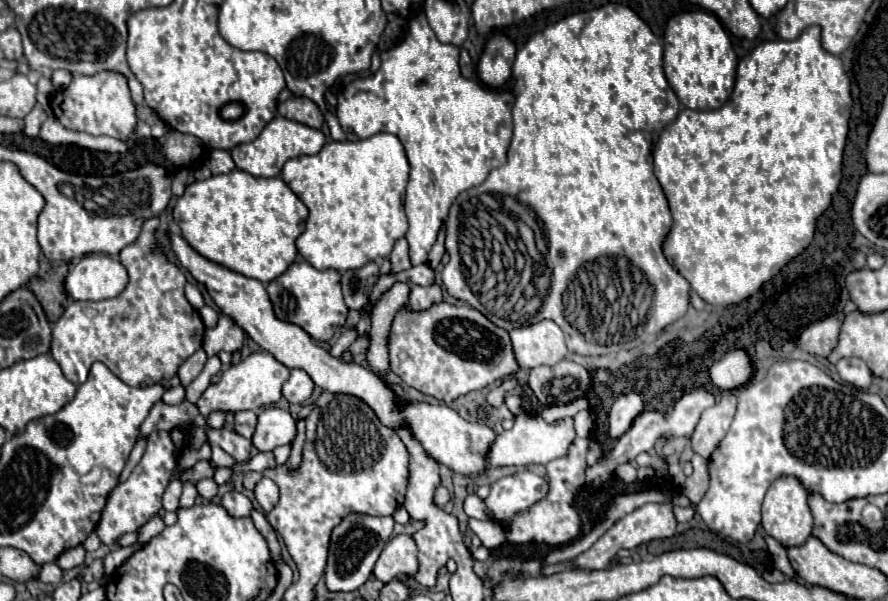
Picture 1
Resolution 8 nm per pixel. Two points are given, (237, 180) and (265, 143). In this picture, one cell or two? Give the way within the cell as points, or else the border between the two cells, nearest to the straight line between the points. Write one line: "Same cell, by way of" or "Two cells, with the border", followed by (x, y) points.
Two cells, with the border (236, 169), (248, 172), (248, 174), (251, 174), (255, 177), (281, 177)

